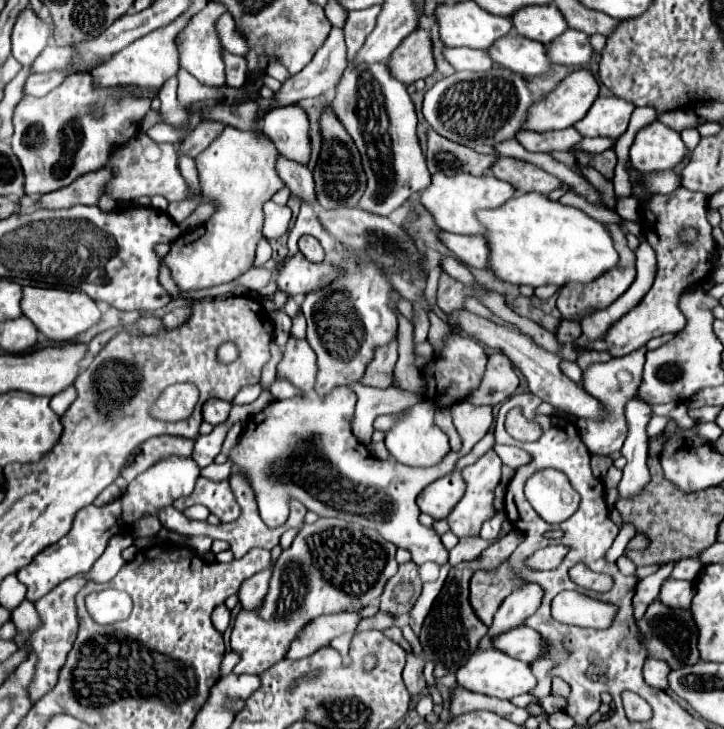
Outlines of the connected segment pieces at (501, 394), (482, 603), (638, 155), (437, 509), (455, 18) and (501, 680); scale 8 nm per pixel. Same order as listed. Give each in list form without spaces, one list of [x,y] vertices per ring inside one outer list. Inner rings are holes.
[[[494,353],[488,359],[486,373],[480,385],[466,397],[472,405],[498,405],[506,401],[518,387],[518,377],[504,353]]]
[[[508,561],[500,563],[494,571],[476,571],[470,579],[470,603],[480,621],[492,625],[492,617],[502,601],[522,585],[524,581],[512,573]]]
[[[656,121],[638,131],[630,147],[630,163],[642,173],[658,173],[678,167],[688,153],[680,133]]]
[[[452,471],[430,483],[418,495],[418,507],[422,513],[428,513],[434,519],[446,519],[446,515],[462,499],[464,491],[466,491],[466,483],[462,479],[462,473]]]
[[[466,1],[464,5],[440,5],[436,13],[440,25],[440,39],[446,47],[472,47],[472,49],[488,49],[496,39],[508,35],[512,31],[512,19],[498,17],[484,11],[476,1]]]
[[[486,649],[486,651],[474,653],[468,659],[468,663],[456,673],[456,679],[468,691],[476,691],[482,695],[498,697],[498,699],[512,699],[516,695],[530,693],[536,687],[536,677],[534,677],[530,665],[524,661],[518,661],[498,649]]]

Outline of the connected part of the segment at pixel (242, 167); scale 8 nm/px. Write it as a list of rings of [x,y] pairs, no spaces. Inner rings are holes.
[[[228,125],[216,137],[216,141],[212,141],[208,145],[208,149],[204,149],[194,159],[196,169],[198,169],[198,177],[200,177],[200,189],[206,195],[216,197],[220,201],[220,209],[204,225],[198,225],[196,229],[182,233],[170,245],[170,253],[162,259],[170,267],[172,279],[176,281],[180,291],[202,290],[206,287],[222,285],[222,283],[228,283],[228,281],[240,277],[242,273],[246,273],[248,269],[254,267],[256,243],[262,237],[262,223],[264,223],[262,203],[266,199],[270,199],[278,189],[284,187],[284,183],[280,181],[280,177],[276,177],[276,171],[274,171],[276,153],[278,151],[268,137],[256,137],[254,133],[244,133],[244,131],[238,131],[238,129]]]

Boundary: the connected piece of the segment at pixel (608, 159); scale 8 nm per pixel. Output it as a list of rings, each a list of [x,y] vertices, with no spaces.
[[[612,149],[604,151],[604,153],[598,153],[598,155],[590,155],[590,153],[578,153],[576,155],[576,161],[580,165],[588,165],[588,167],[594,167],[598,169],[604,177],[612,179],[614,177],[614,165],[616,165],[616,153]]]

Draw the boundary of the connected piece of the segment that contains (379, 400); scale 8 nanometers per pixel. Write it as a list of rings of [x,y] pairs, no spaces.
[[[360,381],[348,385],[356,395],[358,395],[358,405],[354,413],[354,437],[362,445],[370,445],[370,437],[374,433],[374,419],[384,413],[396,413],[402,411],[410,405],[414,405],[420,395],[414,395],[410,391],[402,391],[398,387],[388,387],[388,389],[378,389],[378,387],[366,387]]]

